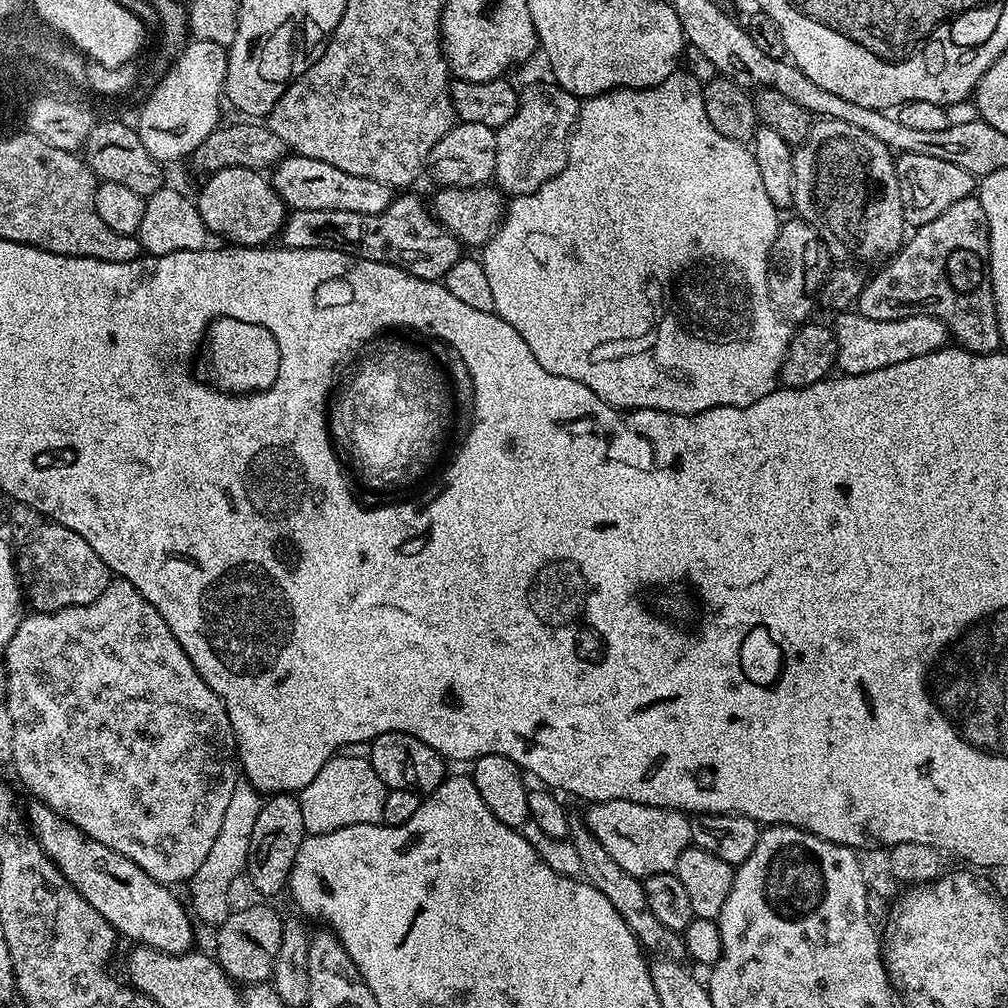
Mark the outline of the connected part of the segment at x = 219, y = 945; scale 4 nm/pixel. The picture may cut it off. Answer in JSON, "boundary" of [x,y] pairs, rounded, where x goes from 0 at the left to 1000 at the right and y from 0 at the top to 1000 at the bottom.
{"boundary":[[[258,895],[262,897],[250,897],[247,901],[238,901],[227,904],[225,911],[219,915],[213,922],[214,925],[214,944],[212,951],[218,957],[218,961],[226,968],[226,971],[238,978],[269,973],[270,959],[272,950],[276,946],[276,938],[280,935],[280,923],[282,922],[282,913],[272,902],[269,896]]]}

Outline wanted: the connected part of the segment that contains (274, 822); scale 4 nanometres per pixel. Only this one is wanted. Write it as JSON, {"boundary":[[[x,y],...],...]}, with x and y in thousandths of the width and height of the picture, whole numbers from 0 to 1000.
{"boundary":[[[270,788],[260,797],[256,812],[253,813],[252,825],[248,830],[244,872],[259,885],[259,890],[270,891],[286,880],[286,872],[293,862],[293,848],[301,841],[304,830],[300,815],[300,800],[290,788]]]}

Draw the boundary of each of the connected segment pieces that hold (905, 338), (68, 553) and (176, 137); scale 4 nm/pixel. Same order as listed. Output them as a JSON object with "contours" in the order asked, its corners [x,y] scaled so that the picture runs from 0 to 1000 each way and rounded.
{"contours":[[[[838,308],[828,314],[829,331],[829,365],[836,372],[850,373],[863,371],[863,367],[875,367],[879,363],[887,363],[891,359],[903,359],[903,355],[915,355],[915,351],[927,351],[932,345],[941,340],[940,325],[926,313],[900,313],[890,317],[868,317],[853,313],[849,308]]],[[[45,519],[40,529],[23,541],[18,548],[16,566],[23,590],[37,607],[57,607],[63,603],[85,601],[105,585],[109,578],[106,562],[93,550],[93,542],[73,526],[61,520]]],[[[188,39],[185,50],[176,60],[172,60],[167,64],[163,75],[159,79],[159,84],[147,95],[147,100],[143,103],[143,108],[139,111],[139,123],[137,130],[141,137],[141,145],[149,149],[149,153],[154,159],[168,161],[167,159],[179,159],[189,156],[190,151],[209,131],[219,122],[218,119],[218,99],[220,103],[220,92],[222,89],[222,74],[226,64],[227,49],[216,42],[207,40]]]]}

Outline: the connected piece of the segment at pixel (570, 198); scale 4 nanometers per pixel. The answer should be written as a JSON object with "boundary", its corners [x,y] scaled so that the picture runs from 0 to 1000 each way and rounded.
{"boundary":[[[672,69],[648,87],[608,87],[596,95],[582,96],[575,104],[571,125],[563,137],[562,165],[532,190],[503,201],[495,226],[479,243],[478,261],[486,280],[486,292],[490,292],[492,313],[518,331],[538,367],[577,379],[577,383],[589,387],[607,405],[644,405],[690,413],[705,405],[747,401],[771,384],[774,364],[788,328],[762,293],[762,253],[775,221],[775,211],[760,192],[745,146],[712,133],[704,125],[695,81],[683,69]]]}

